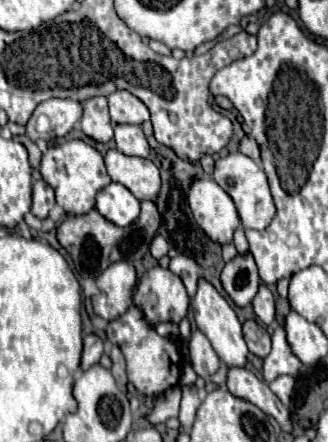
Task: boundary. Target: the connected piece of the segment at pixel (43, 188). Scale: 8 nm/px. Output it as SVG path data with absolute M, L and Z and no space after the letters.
M37 180L33 184L33 206L31 206L31 212L37 216L37 218L47 218L49 210L55 206L55 194L53 194L53 188L49 184L45 184L43 180Z

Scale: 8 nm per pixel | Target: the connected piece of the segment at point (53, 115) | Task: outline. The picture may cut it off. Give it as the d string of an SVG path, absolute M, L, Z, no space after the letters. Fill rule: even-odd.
M51 98L51 100L45 100L45 102L41 102L37 108L35 108L35 112L33 112L33 116L31 116L31 120L27 122L27 138L31 138L31 140L39 140L39 138L43 138L43 140L47 140L47 142L51 142L51 140L55 140L55 138L63 138L65 134L69 134L71 130L73 130L73 126L75 126L75 122L79 122L81 120L81 114L83 114L83 108L81 108L81 104L79 102L75 102L75 100L69 100L69 98ZM41 116L45 116L47 120L49 120L49 132L39 132L37 130L37 120L41 118Z

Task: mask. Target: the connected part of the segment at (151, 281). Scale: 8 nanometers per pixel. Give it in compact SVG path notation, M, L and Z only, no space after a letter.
M155 266L139 282L133 302L143 308L151 324L157 322L181 322L187 316L189 296L179 276L169 268Z

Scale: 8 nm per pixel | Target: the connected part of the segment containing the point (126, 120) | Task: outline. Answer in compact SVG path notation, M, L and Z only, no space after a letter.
M117 90L109 96L109 112L113 124L143 124L149 120L147 106L127 90Z

